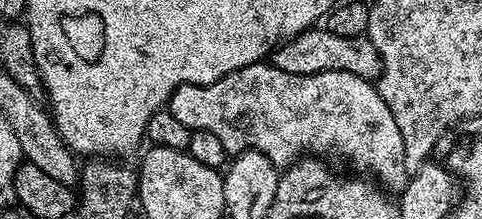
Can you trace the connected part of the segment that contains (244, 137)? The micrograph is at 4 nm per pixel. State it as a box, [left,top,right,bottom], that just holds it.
[168,61,411,193]

